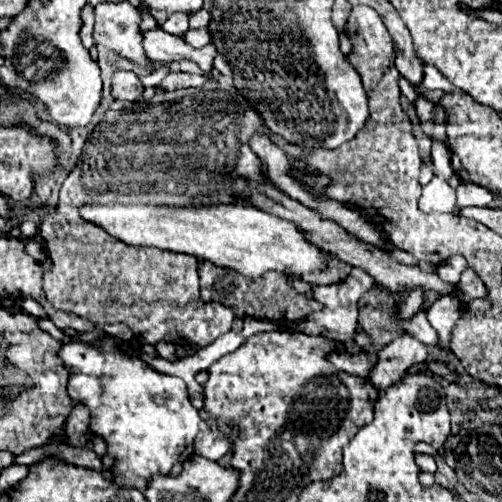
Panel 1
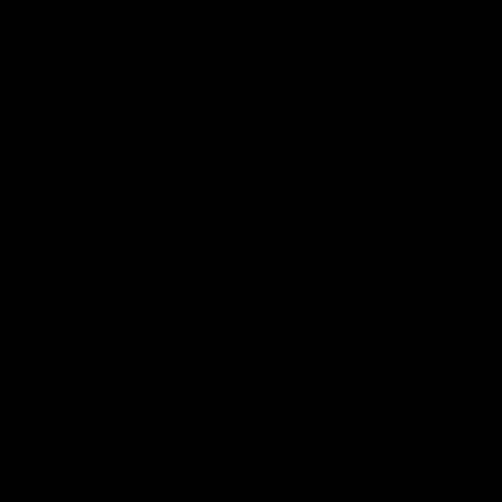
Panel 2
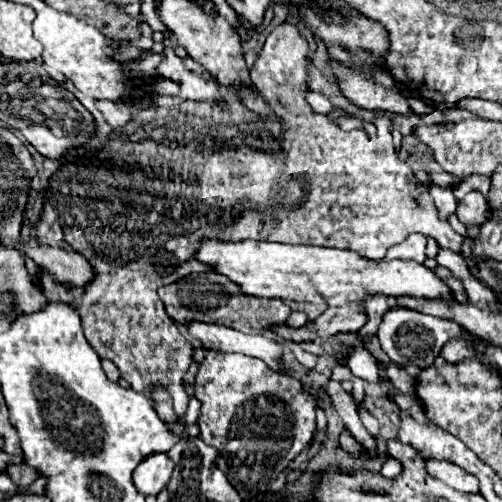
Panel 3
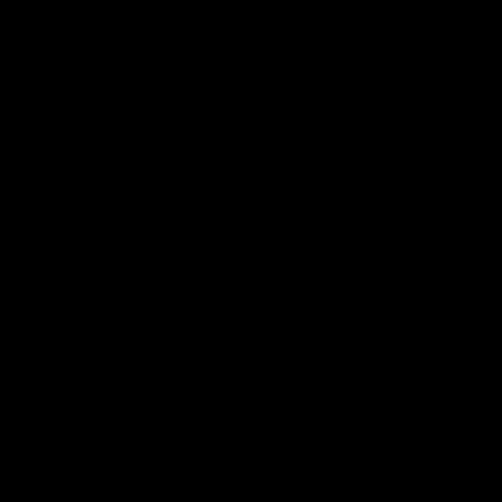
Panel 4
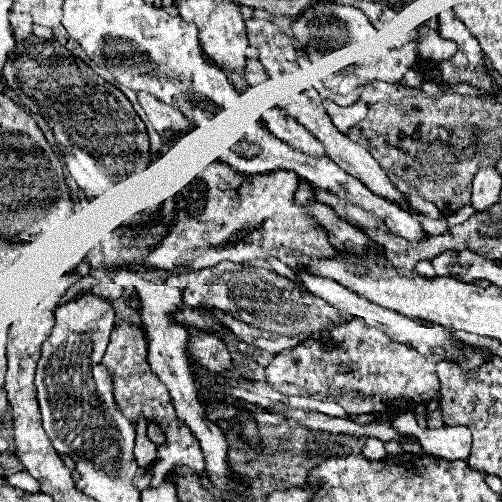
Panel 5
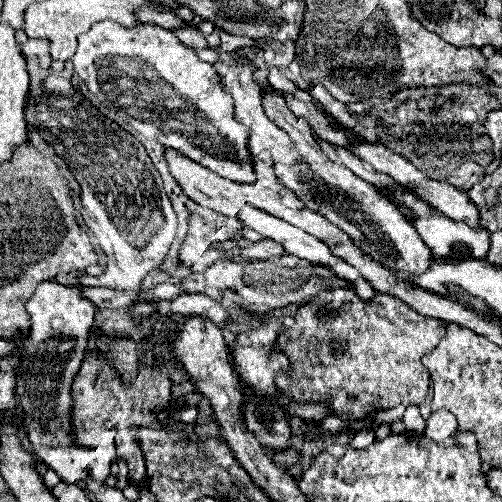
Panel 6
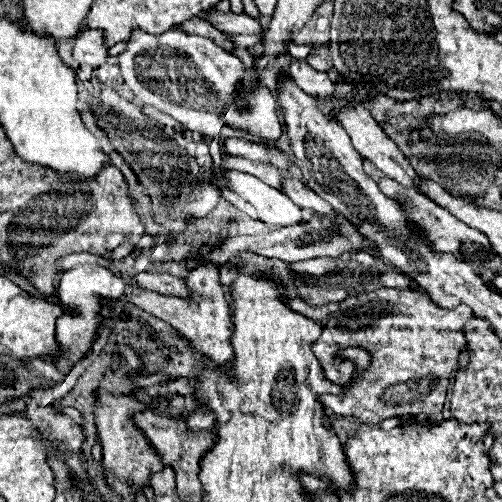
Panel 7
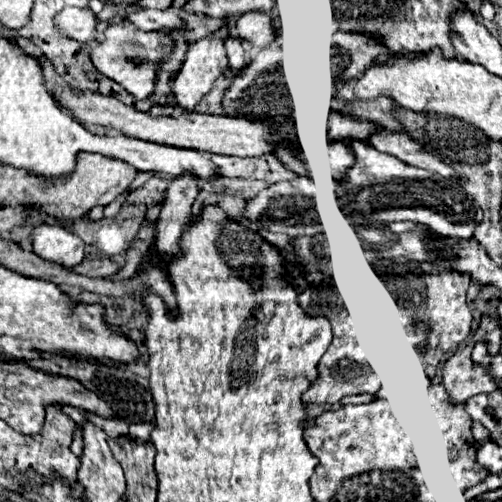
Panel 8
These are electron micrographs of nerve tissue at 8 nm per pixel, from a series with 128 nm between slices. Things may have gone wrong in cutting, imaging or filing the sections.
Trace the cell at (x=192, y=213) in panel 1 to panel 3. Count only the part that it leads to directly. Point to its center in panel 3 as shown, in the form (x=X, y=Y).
(x=267, y=271)

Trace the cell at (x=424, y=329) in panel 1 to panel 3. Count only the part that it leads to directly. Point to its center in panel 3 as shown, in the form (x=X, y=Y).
(x=351, y=318)

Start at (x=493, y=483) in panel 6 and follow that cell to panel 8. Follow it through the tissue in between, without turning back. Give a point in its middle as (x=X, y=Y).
(x=498, y=459)

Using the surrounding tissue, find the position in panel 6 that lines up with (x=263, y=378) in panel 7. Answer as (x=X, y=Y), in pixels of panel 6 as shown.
(x=242, y=381)

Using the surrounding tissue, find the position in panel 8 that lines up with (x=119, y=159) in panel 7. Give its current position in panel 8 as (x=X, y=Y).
(x=84, y=135)

